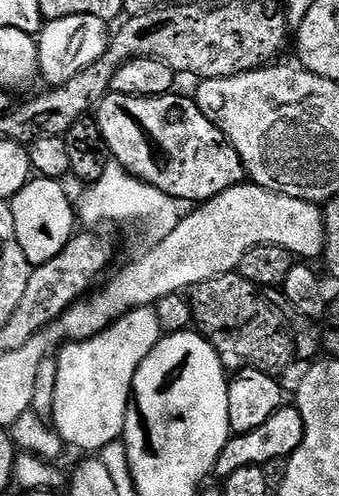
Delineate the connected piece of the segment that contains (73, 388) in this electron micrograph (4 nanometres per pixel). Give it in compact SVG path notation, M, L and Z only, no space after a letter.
M155 307L136 308L118 318L106 330L102 330L89 340L74 340L65 343L56 356L58 378L54 393L54 410L50 423L62 437L69 449L81 448L84 454L96 454L110 442L121 439L130 419L130 401L132 400L132 383L138 366L154 350L162 333L156 317Z

